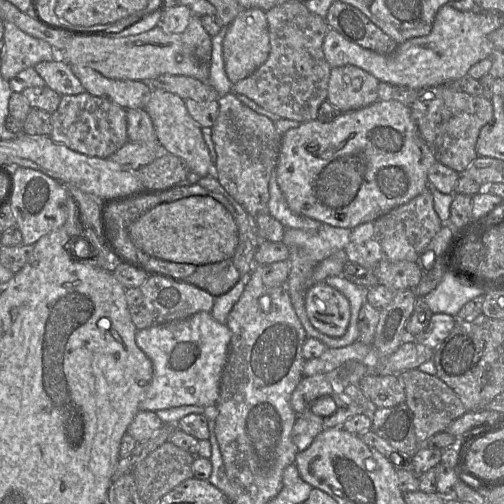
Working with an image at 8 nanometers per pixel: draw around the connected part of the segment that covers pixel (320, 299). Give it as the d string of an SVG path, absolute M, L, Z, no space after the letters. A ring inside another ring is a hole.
M325 282L307 289L305 310L312 326L321 333L330 337L342 337L346 333L351 317L350 303Z

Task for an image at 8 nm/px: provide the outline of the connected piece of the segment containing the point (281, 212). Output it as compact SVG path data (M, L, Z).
M275 169L271 172L268 189L268 213L278 220L285 228L296 228L304 231L318 231L318 229L321 228L323 223L299 215L289 208L282 191L278 186Z

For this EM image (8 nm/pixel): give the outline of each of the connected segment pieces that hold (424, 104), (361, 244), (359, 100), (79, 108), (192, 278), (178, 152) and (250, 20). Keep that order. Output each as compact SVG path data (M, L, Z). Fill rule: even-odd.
M445 86L418 90L410 110L421 137L436 161L456 172L464 171L476 159L475 146L479 132L493 118L491 100Z
M429 185L426 190L409 202L371 222L353 228L349 242L343 250L349 262L371 270L382 260L418 262L419 257L442 226L433 206L433 196Z
M357 66L331 68L327 101L342 113L364 108L378 100L379 83Z
M87 92L78 95L62 95L57 110L50 116L50 138L89 157L107 159L129 141L126 109Z
M230 258L198 265L194 273L180 278L180 281L195 285L217 297L228 292L240 280L240 277L238 269Z
M152 88L144 110L152 120L162 152L179 157L190 171L200 177L214 175L214 163L204 141L202 127L189 114L185 106L185 100L163 89Z
M253 8L240 12L227 26L223 40L224 68L229 80L235 84L252 74L267 60L269 52L269 30L265 11Z

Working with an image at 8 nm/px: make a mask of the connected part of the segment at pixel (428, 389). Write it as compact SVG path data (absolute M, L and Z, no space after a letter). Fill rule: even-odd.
M410 369L397 374L405 391L405 404L413 413L413 423L417 441L425 446L433 435L443 432L450 423L467 412L458 395L436 375L429 375L418 369Z

